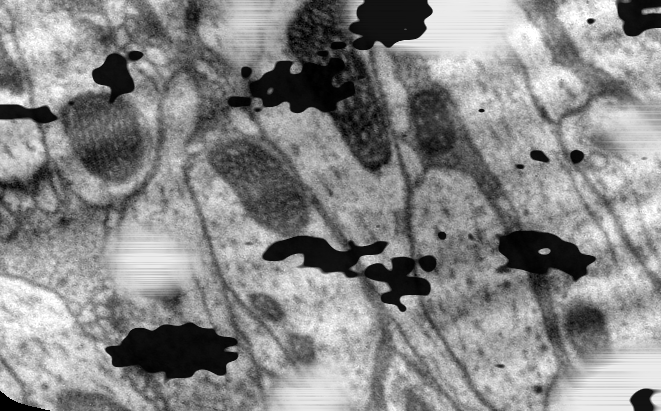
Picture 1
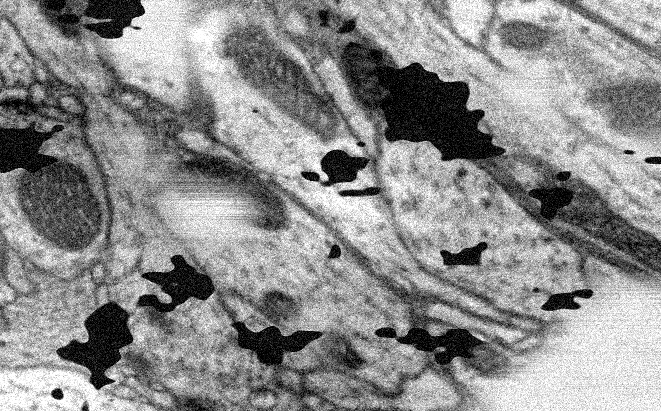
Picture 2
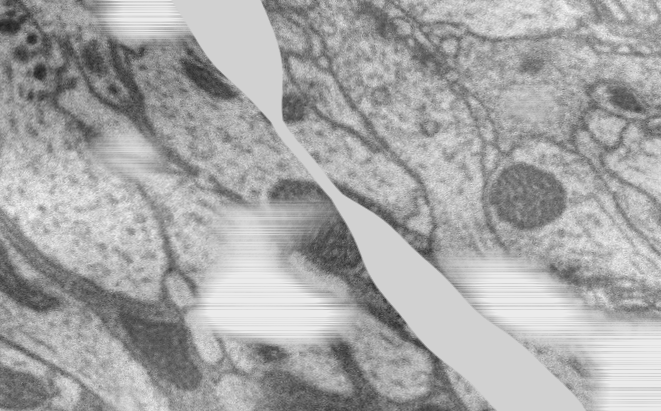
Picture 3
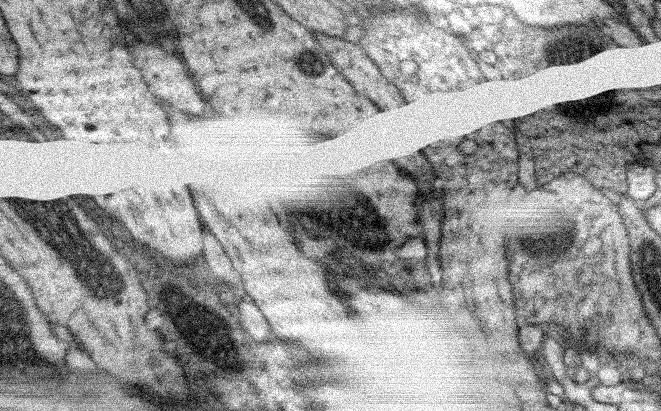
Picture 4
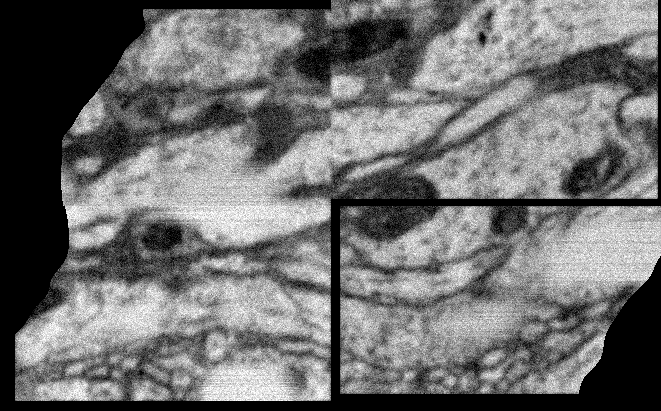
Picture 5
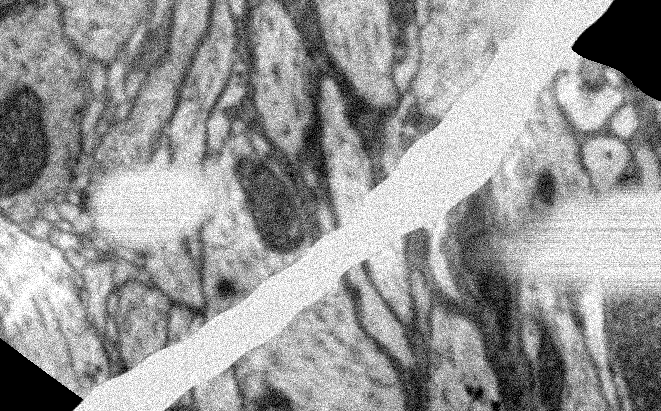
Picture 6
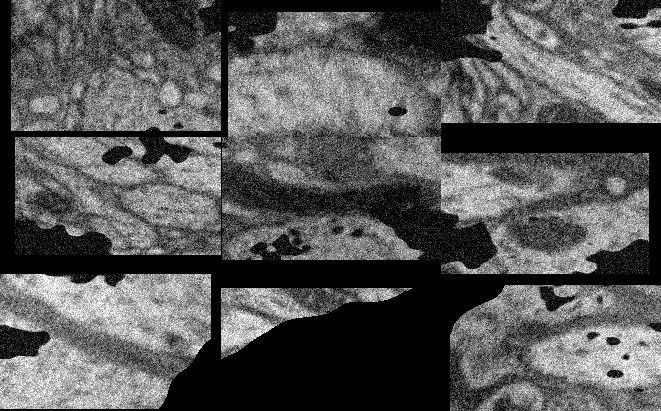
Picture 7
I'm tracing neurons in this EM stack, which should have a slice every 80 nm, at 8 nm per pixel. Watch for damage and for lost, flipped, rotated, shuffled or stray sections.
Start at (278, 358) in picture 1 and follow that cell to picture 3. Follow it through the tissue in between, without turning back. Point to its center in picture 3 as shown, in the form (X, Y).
(322, 90)

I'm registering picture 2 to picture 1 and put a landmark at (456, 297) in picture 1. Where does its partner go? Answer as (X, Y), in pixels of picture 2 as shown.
(448, 241)

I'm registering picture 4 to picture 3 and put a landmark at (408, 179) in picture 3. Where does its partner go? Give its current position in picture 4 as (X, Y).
(430, 199)

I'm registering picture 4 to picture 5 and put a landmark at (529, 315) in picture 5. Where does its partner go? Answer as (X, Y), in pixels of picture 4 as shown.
(383, 9)

